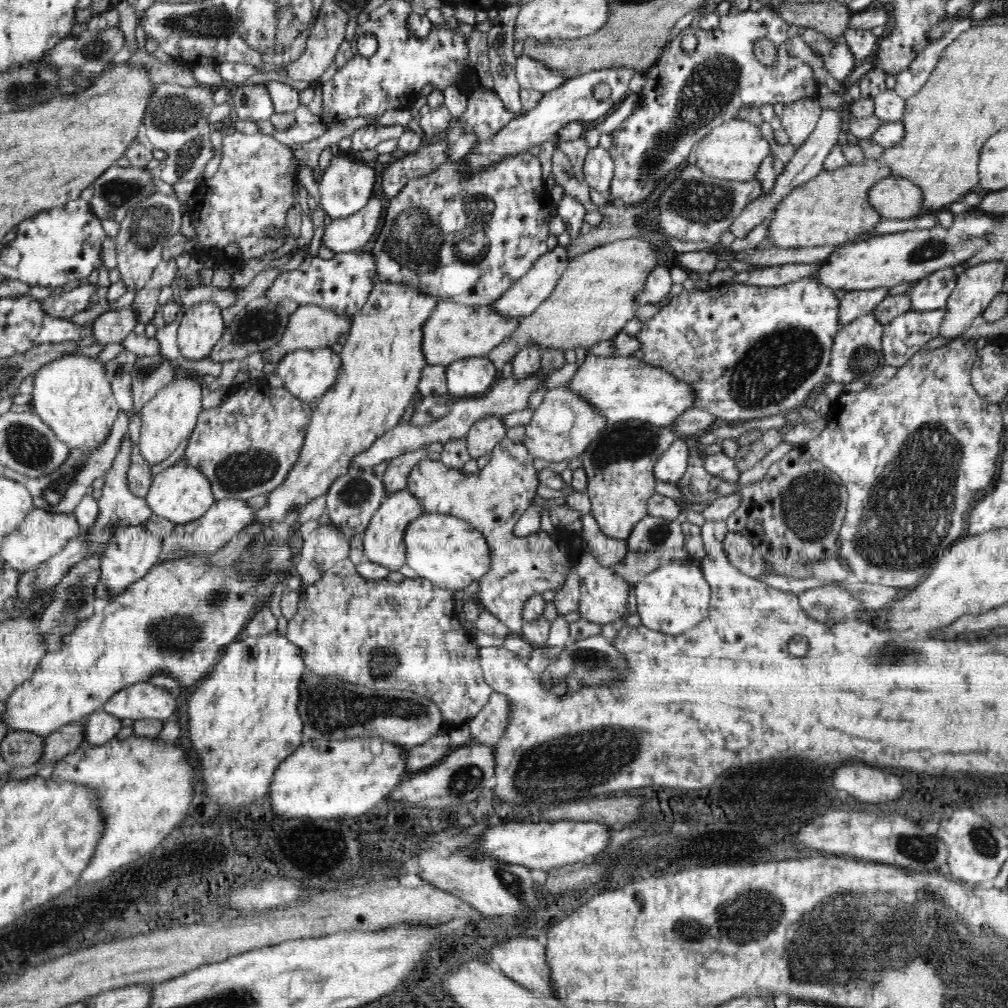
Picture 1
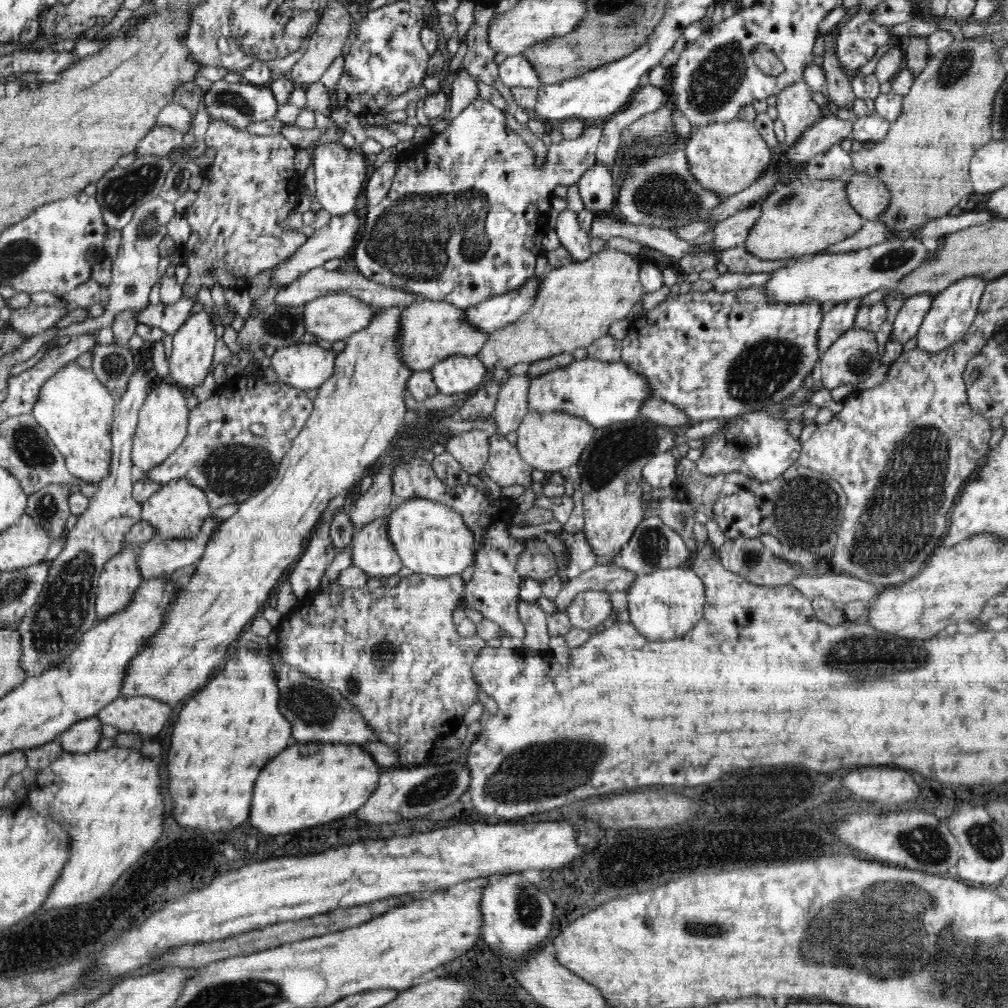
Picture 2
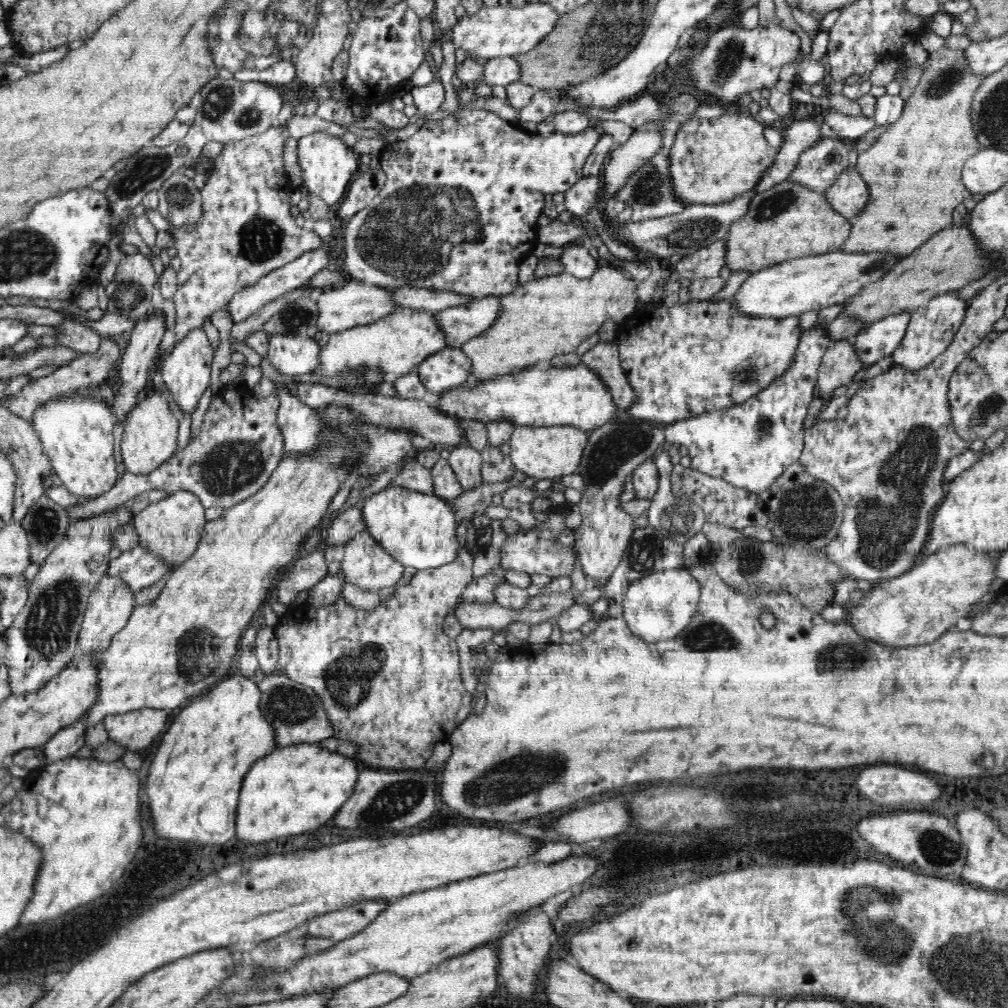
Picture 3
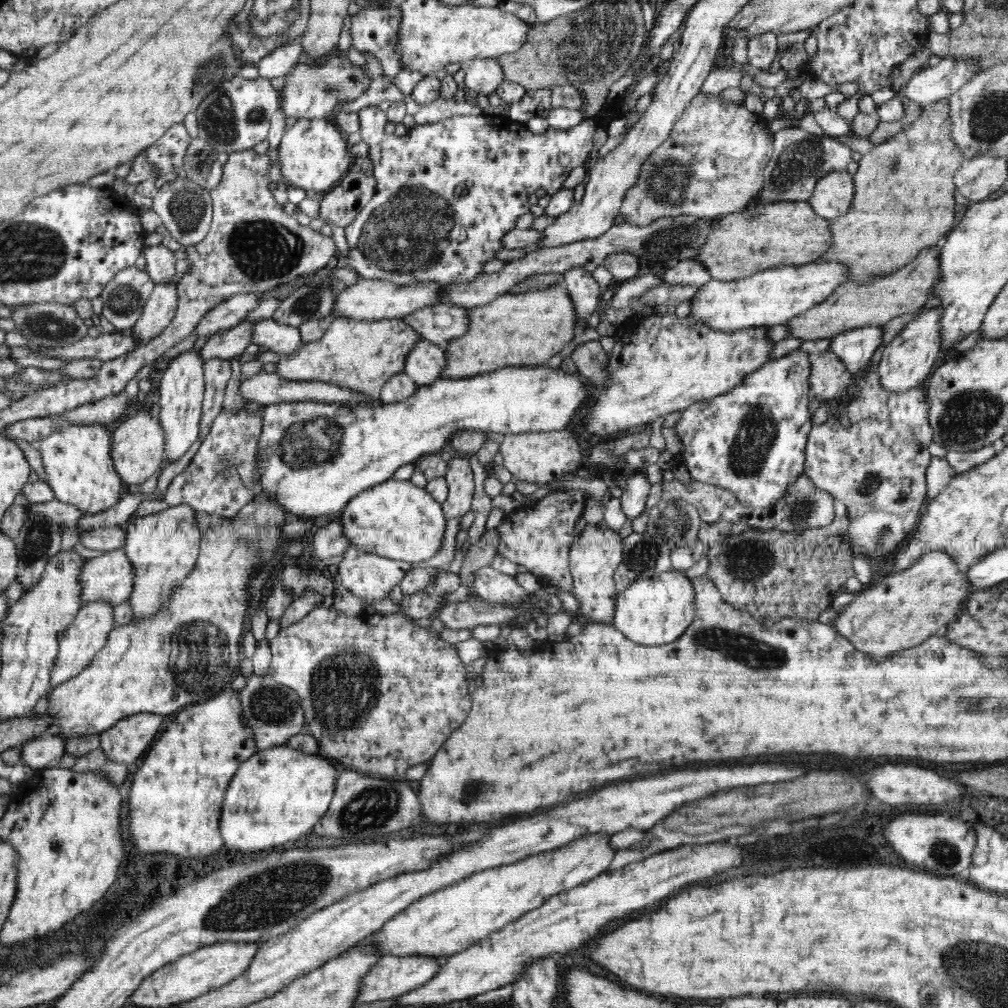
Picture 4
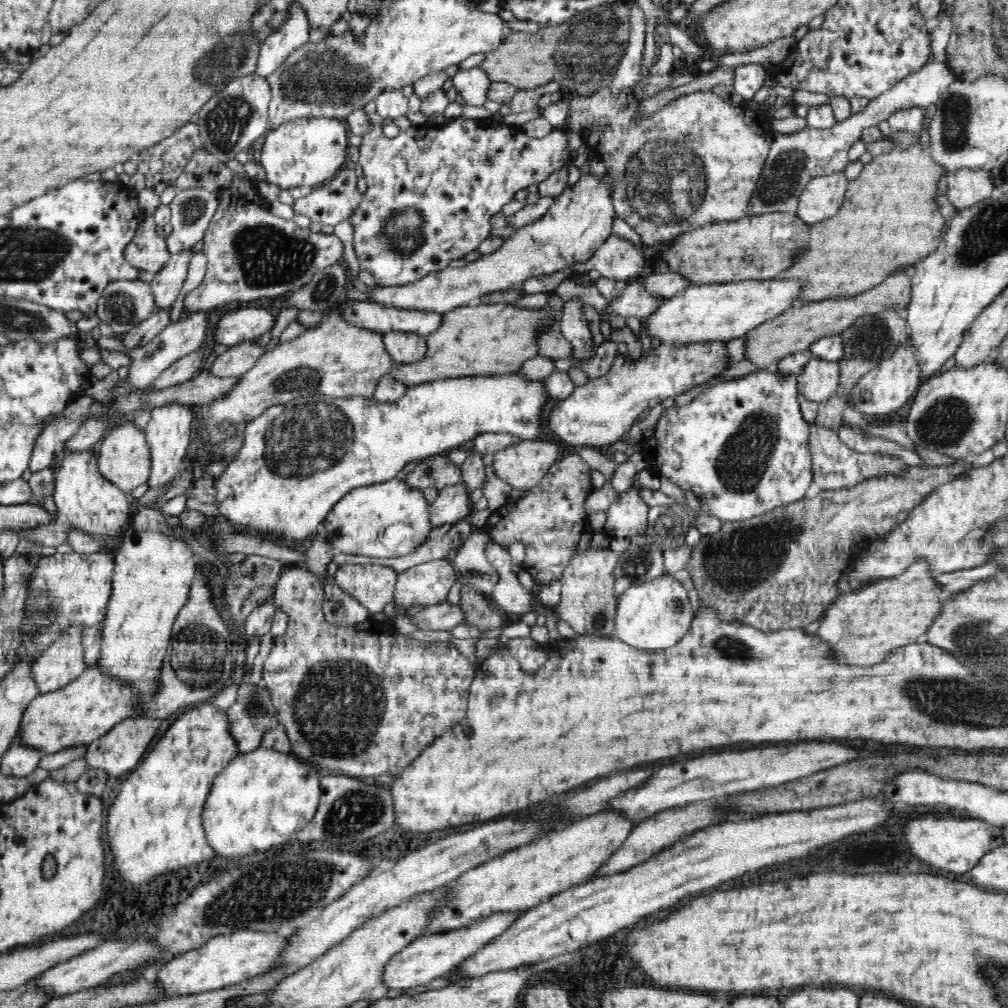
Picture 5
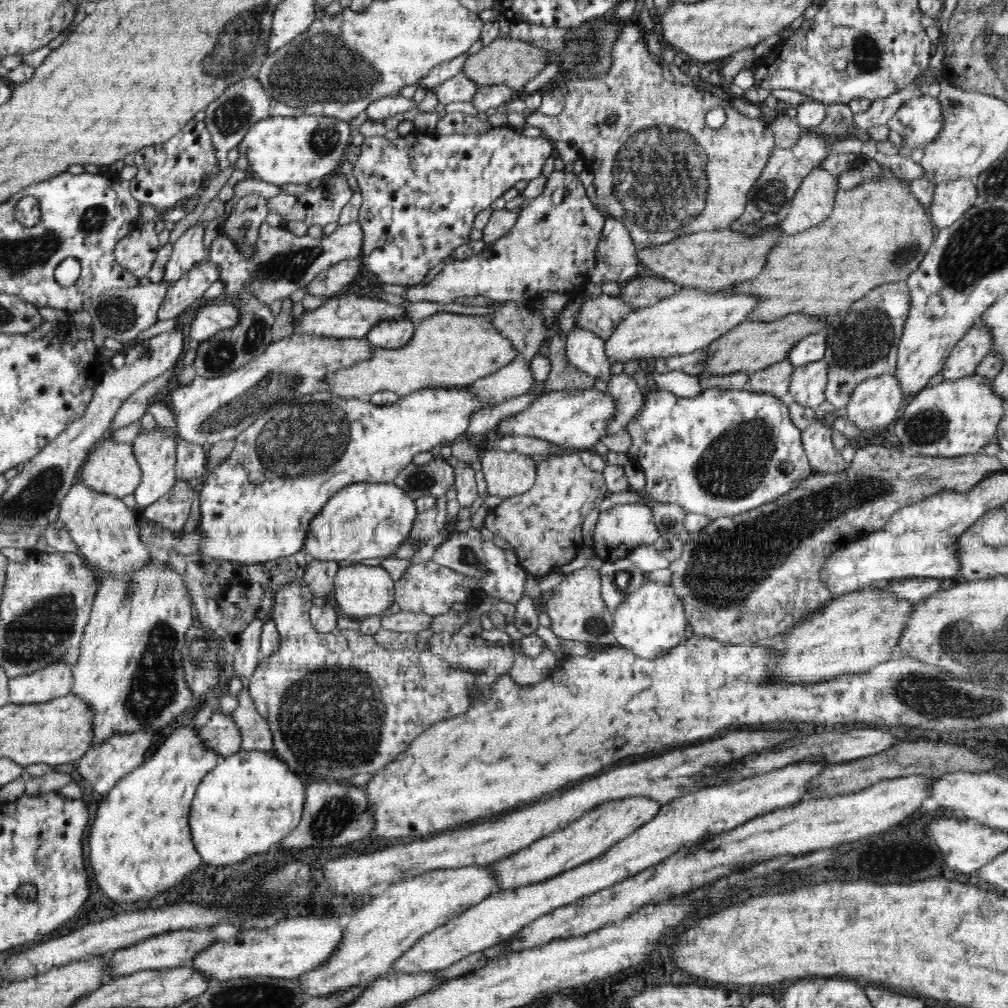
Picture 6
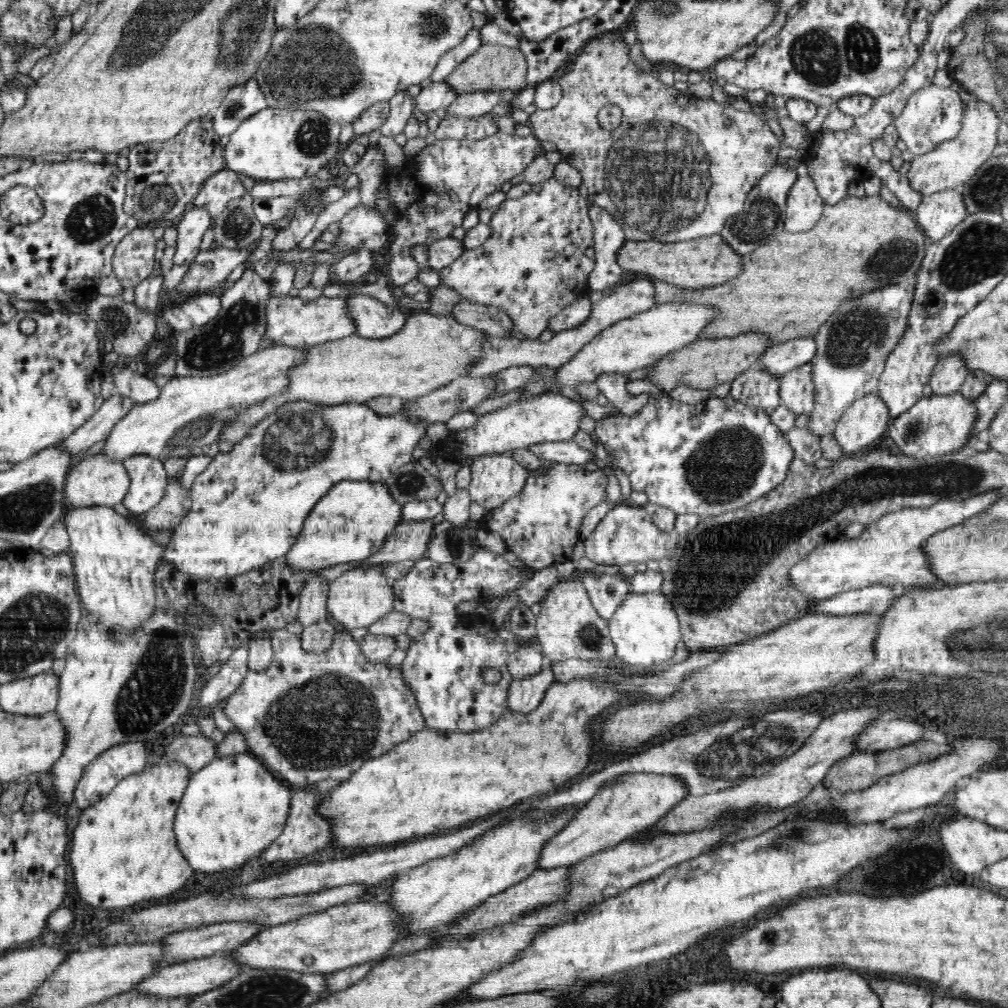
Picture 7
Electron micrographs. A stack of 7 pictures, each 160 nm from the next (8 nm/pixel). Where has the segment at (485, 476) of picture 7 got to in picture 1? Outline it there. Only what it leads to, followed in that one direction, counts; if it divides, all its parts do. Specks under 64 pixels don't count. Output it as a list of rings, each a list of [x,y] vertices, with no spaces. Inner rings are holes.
[[[560,386],[544,394],[541,404],[533,412],[531,422],[525,426],[523,443],[533,458],[538,460],[546,460],[549,463],[572,461],[587,450],[606,429],[608,423],[608,419],[602,417],[595,406],[569,390],[567,386]]]

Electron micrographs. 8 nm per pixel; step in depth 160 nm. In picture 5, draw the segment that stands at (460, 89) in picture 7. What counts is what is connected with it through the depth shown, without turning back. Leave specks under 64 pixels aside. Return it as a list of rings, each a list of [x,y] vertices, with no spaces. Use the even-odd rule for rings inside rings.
[[[629,1],[593,7],[558,26],[541,27],[538,32],[509,34],[497,49],[486,53],[481,69],[492,82],[507,83],[516,89],[537,89],[558,82],[566,91],[591,95],[612,83],[629,41]]]

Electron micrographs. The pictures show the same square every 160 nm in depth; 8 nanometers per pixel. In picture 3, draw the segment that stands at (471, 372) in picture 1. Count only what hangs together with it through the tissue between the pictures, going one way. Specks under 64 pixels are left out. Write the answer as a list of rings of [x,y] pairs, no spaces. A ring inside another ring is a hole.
[[[448,347],[428,356],[416,371],[428,391],[440,394],[467,382],[471,362],[460,348]]]

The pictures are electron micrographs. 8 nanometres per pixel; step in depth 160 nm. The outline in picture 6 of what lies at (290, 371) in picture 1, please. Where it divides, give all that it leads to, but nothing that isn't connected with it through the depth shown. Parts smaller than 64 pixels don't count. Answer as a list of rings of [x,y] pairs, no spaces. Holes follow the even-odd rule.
[[[205,302],[198,308],[188,334],[192,341],[208,343],[216,333],[230,330],[240,322],[240,311],[227,304],[209,304]]]

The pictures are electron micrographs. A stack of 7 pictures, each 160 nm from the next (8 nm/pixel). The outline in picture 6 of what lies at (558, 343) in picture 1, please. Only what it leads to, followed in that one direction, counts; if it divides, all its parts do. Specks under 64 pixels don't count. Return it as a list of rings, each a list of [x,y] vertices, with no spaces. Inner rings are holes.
[[[438,312],[414,329],[406,346],[396,350],[372,347],[368,360],[325,374],[331,395],[350,400],[380,392],[403,397],[424,388],[463,388],[510,364],[518,351],[492,325],[491,316]]]

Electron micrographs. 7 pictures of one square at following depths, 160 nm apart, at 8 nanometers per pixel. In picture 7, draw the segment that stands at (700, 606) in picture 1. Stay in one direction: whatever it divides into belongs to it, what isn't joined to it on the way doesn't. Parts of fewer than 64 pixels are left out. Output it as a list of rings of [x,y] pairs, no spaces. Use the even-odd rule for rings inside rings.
[[[660,590],[652,593],[630,592],[607,621],[617,661],[632,666],[654,666],[670,660],[681,640],[681,626],[671,602]]]

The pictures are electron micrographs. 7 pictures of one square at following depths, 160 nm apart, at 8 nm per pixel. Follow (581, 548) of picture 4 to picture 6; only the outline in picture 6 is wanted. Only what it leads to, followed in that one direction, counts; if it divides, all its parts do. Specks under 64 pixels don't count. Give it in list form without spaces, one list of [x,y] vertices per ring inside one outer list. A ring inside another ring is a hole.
[[[583,567],[565,575],[547,595],[546,610],[552,632],[562,640],[586,642],[590,647],[617,646],[613,633],[613,614],[600,596],[599,570]]]

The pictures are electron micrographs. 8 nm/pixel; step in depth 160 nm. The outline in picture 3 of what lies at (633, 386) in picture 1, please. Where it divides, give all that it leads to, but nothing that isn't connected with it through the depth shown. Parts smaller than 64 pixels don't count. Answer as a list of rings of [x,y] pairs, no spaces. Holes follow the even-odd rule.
[[[582,362],[565,368],[536,365],[486,379],[477,385],[462,383],[439,395],[437,402],[442,413],[484,425],[506,419],[515,427],[572,426],[587,431],[602,428],[618,419],[618,409],[601,375]]]

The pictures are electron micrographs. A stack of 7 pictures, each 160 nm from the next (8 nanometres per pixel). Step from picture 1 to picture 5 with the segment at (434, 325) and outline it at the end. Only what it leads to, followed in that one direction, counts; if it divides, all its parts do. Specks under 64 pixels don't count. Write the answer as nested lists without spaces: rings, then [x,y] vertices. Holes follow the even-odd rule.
[[[336,308],[331,310],[327,319],[320,326],[308,329],[307,332],[300,334],[294,340],[282,342],[262,354],[258,358],[256,366],[247,370],[236,381],[234,388],[231,388],[225,395],[214,399],[206,404],[206,412],[202,412],[200,420],[202,428],[206,432],[220,432],[227,429],[230,425],[240,425],[242,422],[249,422],[254,418],[260,417],[270,406],[286,404],[294,398],[305,397],[306,395],[322,394],[326,397],[372,397],[380,379],[394,366],[394,362],[384,347],[383,333],[376,333],[366,329],[358,329],[356,326],[348,325],[344,321],[342,310]]]

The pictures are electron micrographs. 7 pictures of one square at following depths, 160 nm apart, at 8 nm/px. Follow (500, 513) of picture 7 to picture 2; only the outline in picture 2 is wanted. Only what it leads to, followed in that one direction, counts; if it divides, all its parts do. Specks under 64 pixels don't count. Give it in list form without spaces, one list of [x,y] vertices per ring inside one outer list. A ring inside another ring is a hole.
[[[542,537],[524,541],[525,547],[519,554],[520,558],[516,564],[518,574],[541,582],[554,576],[559,565],[548,543]]]

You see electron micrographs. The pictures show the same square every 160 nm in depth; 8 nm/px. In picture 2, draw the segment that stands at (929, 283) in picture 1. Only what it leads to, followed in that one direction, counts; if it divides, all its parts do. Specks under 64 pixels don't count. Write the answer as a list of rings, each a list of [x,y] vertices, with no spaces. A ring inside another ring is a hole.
[[[917,295],[906,299],[892,324],[890,338],[902,345],[914,338],[928,310],[932,308],[934,298],[936,295]]]

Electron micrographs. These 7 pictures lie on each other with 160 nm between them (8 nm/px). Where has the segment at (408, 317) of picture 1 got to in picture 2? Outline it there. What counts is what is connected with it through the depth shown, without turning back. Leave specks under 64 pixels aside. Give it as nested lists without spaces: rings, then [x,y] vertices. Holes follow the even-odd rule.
[[[378,307],[376,308],[375,316],[372,318],[370,325],[359,332],[351,334],[346,340],[346,348],[335,356],[334,372],[327,378],[318,388],[316,398],[313,401],[312,414],[308,418],[306,425],[298,436],[293,440],[291,449],[282,458],[274,480],[269,482],[259,493],[253,497],[247,498],[242,503],[239,503],[238,510],[229,518],[221,521],[218,528],[211,534],[204,549],[204,556],[196,562],[196,570],[192,574],[190,581],[185,584],[178,592],[177,597],[167,606],[167,611],[163,614],[162,624],[159,629],[145,642],[143,649],[134,655],[126,667],[126,674],[122,683],[121,696],[132,698],[132,696],[149,696],[160,702],[165,702],[174,707],[177,702],[190,697],[192,692],[196,692],[198,688],[207,685],[215,672],[219,670],[220,662],[224,662],[226,652],[230,647],[233,647],[238,640],[238,636],[242,634],[243,629],[248,626],[251,620],[259,614],[265,606],[268,605],[270,591],[276,586],[276,582],[285,580],[288,573],[288,566],[301,558],[302,550],[304,550],[304,542],[309,538],[311,532],[316,529],[320,523],[320,517],[323,516],[324,510],[328,506],[328,502],[332,498],[341,497],[348,491],[357,487],[360,483],[361,476],[364,476],[366,467],[371,466],[376,459],[386,453],[389,444],[397,434],[397,429],[405,425],[405,414],[408,413],[404,404],[404,395],[407,392],[406,381],[413,373],[402,362],[402,341],[399,338],[400,316],[408,307]]]

